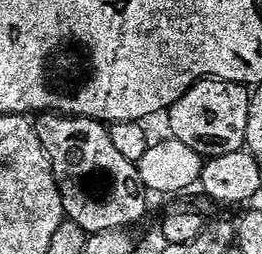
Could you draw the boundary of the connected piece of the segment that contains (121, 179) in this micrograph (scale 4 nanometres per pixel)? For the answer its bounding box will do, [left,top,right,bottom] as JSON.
[33,113,146,234]

